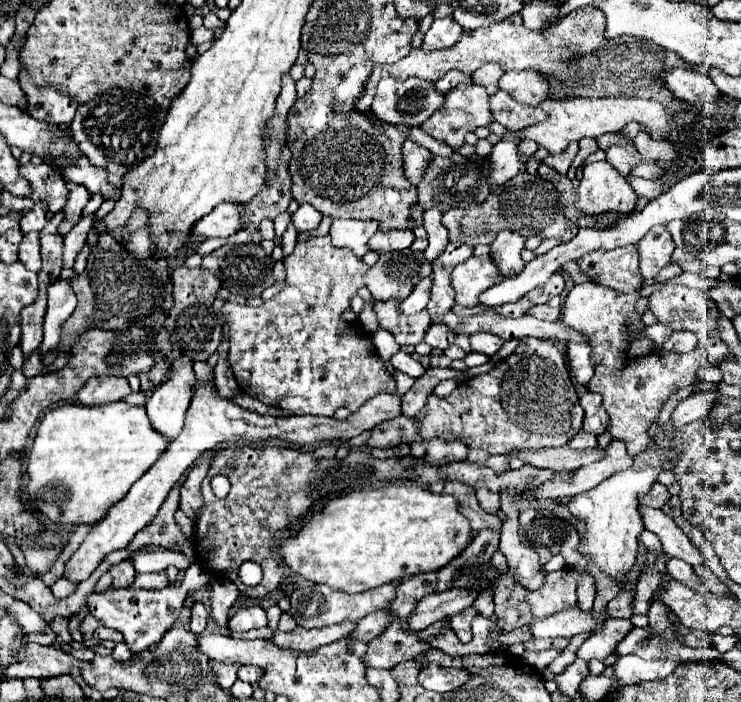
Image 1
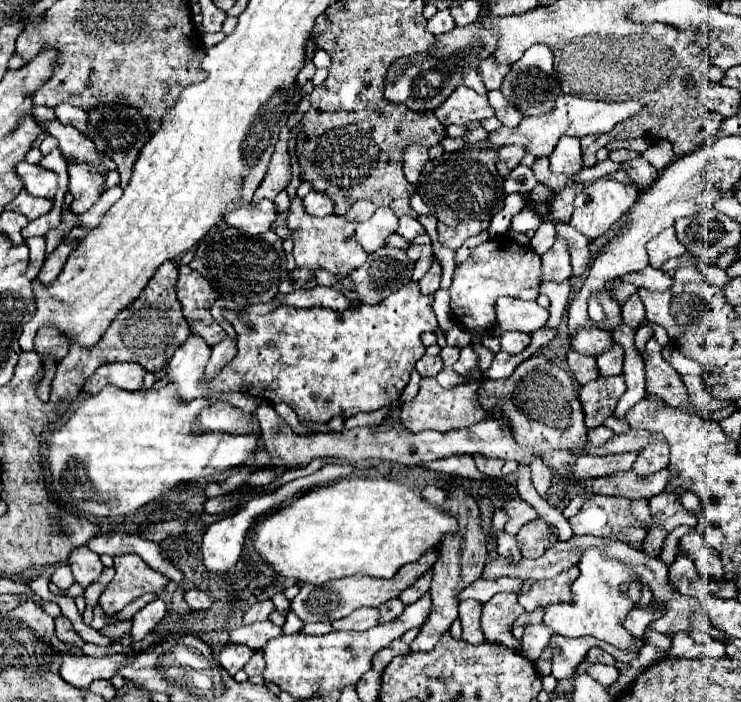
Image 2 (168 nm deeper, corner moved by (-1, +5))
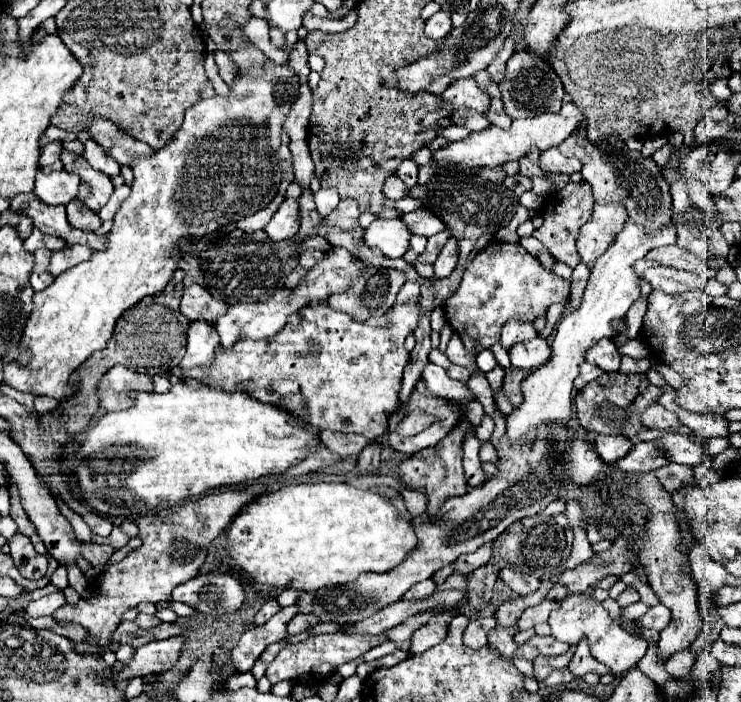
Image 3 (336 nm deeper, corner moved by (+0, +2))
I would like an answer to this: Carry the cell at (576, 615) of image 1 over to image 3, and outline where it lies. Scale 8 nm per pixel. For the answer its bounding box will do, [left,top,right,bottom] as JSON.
[549,591,647,673]

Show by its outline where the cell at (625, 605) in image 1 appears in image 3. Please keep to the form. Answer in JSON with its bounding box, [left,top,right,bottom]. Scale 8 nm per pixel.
[655,463,693,493]

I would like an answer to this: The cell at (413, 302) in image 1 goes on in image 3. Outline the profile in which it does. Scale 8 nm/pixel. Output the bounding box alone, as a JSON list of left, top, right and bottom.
[433,237,457,279]

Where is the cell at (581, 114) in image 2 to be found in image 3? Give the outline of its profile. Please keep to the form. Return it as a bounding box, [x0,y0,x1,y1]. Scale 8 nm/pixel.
[433,101,587,167]

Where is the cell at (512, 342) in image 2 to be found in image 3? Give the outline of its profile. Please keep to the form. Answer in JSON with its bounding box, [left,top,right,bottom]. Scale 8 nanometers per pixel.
[509,337,551,371]

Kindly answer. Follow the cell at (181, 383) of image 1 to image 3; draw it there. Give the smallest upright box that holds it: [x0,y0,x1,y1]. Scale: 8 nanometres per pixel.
[181,321,219,369]

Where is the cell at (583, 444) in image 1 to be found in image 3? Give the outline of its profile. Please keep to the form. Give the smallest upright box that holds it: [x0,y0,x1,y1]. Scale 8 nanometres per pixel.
[595,435,631,463]

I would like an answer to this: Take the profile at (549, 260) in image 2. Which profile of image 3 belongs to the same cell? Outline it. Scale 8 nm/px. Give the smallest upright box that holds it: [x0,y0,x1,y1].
[533,181,593,269]

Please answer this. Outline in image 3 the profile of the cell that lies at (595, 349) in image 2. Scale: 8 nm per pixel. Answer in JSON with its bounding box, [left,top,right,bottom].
[585,339,621,371]

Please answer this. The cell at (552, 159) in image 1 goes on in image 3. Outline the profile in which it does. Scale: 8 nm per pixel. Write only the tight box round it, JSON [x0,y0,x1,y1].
[539,147,581,175]

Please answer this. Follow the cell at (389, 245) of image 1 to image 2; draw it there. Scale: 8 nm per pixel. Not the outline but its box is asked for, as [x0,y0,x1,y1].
[398,216,426,242]

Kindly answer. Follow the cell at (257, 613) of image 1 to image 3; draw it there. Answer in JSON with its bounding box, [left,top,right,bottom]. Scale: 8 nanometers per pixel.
[255,601,281,625]

